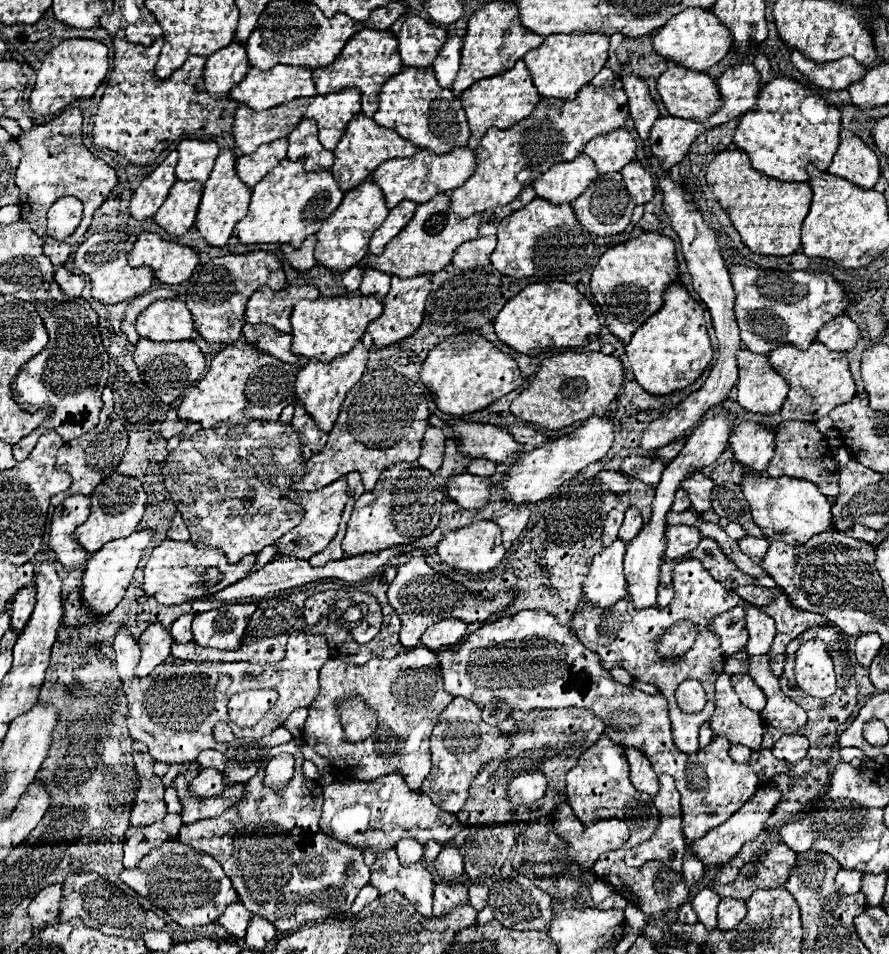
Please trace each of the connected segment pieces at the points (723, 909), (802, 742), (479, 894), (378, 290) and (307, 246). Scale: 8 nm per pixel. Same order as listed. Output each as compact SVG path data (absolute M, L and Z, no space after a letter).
M733 897L721 899L721 903L719 903L719 925L717 925L717 929L721 929L721 931L735 929L741 923L741 919L745 917L745 913L747 913L745 901L733 899Z
M783 735L775 743L775 757L787 763L797 763L807 755L809 741L803 735Z
M469 885L469 903L477 911L481 911L487 905L489 899L489 889L485 885Z
M365 269L359 291L363 295L373 295L379 301L383 301L385 295L389 293L389 285L391 285L391 277L387 273L381 273L377 269Z
M315 235L307 237L303 241L303 245L299 249L293 249L291 245L281 245L281 251L285 253L289 265L295 269L295 271L309 271L311 267L315 267L315 257L313 257L313 249L315 249Z

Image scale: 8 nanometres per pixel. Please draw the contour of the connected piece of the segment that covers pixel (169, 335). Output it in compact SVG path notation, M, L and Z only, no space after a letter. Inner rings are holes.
M161 299L151 303L137 317L137 333L153 341L183 341L193 335L193 317L185 301Z

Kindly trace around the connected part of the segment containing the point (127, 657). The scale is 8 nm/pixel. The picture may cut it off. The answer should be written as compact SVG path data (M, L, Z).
M121 627L117 631L117 643L115 643L115 657L121 675L133 675L135 665L139 663L139 645L135 639L129 637L127 629Z

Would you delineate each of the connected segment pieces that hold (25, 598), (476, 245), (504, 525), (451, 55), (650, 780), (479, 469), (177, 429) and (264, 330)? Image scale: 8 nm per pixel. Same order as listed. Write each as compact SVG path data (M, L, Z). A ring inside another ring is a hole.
M35 585L23 587L15 593L11 607L11 625L15 627L15 631L23 631L23 627L27 625L27 619L31 617L31 611L35 607L35 595L37 595Z
M479 237L473 241L463 243L453 257L453 265L457 269L477 269L489 265L489 257L495 251L497 239L495 237Z
M515 507L515 509L511 509L507 515L499 517L495 523L501 527L503 547L509 549L511 543L513 543L513 541L521 535L521 531L525 529L525 525L527 525L527 515L523 513L521 507Z
M449 35L447 39L447 45L441 47L435 63L433 63L433 71L435 71L435 77L439 81L441 87L445 89L451 89L455 77L457 77L457 71L459 71L459 59L461 59L461 37L453 37Z
M633 747L627 749L627 761L629 761L629 779L637 791L649 793L651 797L657 795L659 783L657 783L657 773L653 767L647 763L647 757L641 751L635 751Z
M471 459L471 463L467 465L467 471L471 475L481 475L481 477L489 477L495 473L497 463L489 461L489 459Z
M171 411L171 413L169 413L169 417L163 421L161 435L163 435L165 439L171 439L173 435L179 435L179 433L181 433L181 429L185 429L185 425L187 425L187 423L183 423L181 419L177 419L177 413L175 413L175 411Z
M245 323L243 325L243 337L247 343L255 345L259 351L265 351L265 353L269 353L269 355L273 355L285 363L291 363L291 365L299 363L299 357L291 353L291 335L281 333L271 325Z

